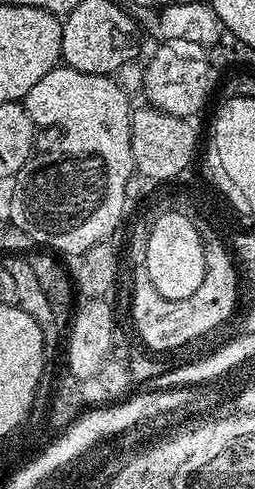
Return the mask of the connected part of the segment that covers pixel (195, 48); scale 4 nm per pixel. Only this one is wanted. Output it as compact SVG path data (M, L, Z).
M163 39L160 44L143 68L144 81L141 91L143 95L147 94L146 102L159 111L173 113L177 117L198 116L203 102L211 95L212 60L209 58L209 52L201 45L193 45L193 41Z

